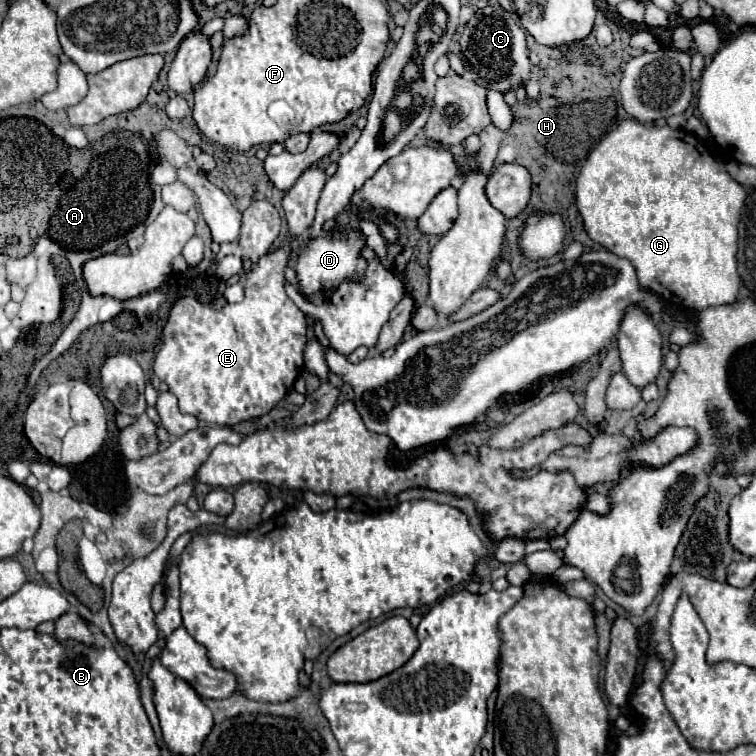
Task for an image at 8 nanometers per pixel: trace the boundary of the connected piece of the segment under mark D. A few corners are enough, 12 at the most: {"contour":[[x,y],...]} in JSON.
{"contour":[[341,232],[307,240],[295,272],[299,292],[333,292],[359,278],[365,238]]}

